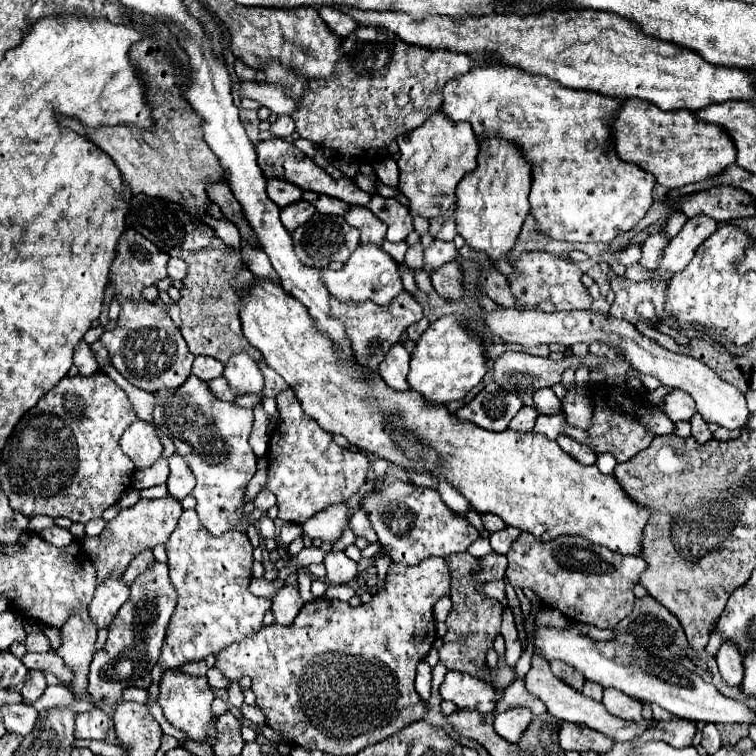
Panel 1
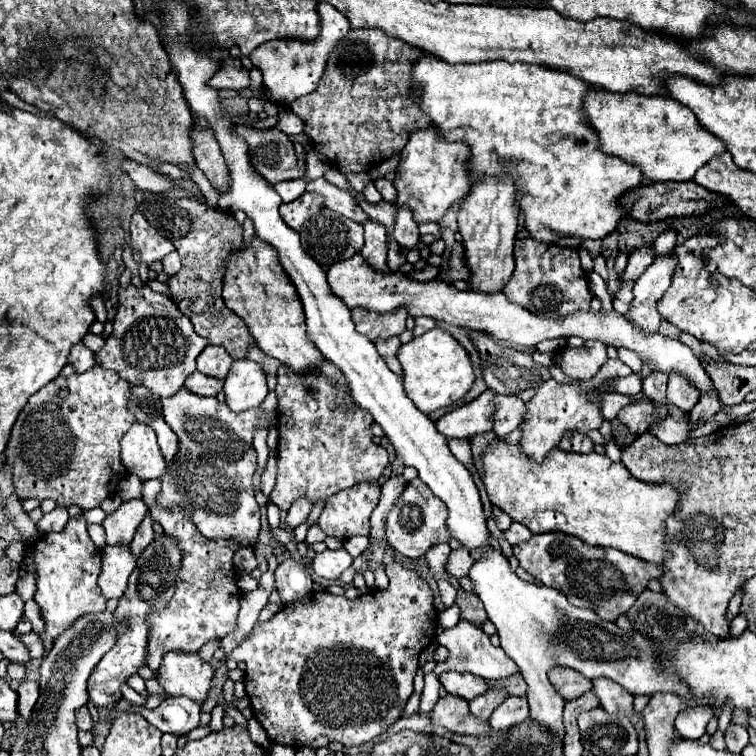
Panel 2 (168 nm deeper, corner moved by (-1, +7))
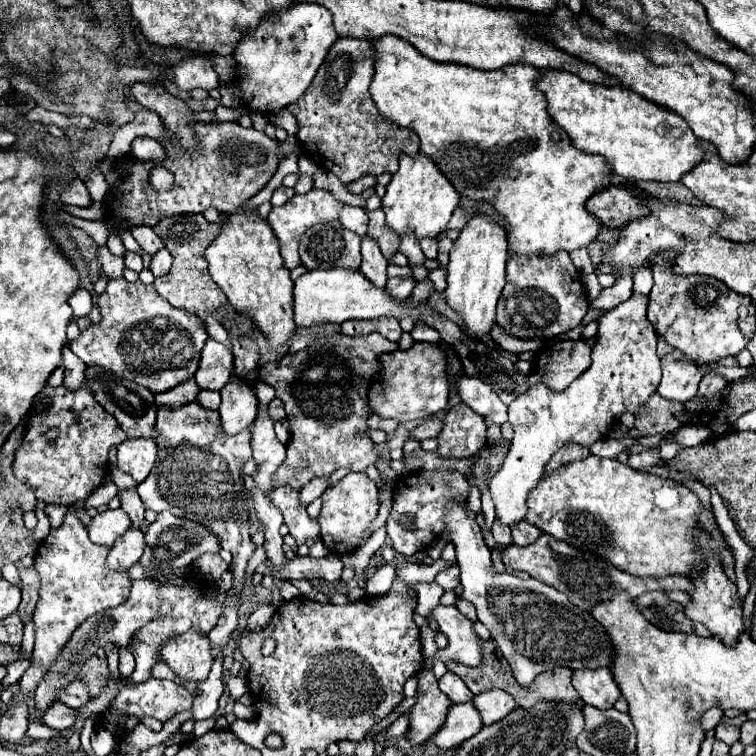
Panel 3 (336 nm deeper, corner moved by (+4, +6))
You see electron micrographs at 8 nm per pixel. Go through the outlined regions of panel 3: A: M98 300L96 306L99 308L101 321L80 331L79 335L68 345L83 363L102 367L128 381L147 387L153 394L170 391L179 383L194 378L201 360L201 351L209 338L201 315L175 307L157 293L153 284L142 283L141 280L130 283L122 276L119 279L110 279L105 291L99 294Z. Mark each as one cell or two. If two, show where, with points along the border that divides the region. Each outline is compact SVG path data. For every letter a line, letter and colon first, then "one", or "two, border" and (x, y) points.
A: one

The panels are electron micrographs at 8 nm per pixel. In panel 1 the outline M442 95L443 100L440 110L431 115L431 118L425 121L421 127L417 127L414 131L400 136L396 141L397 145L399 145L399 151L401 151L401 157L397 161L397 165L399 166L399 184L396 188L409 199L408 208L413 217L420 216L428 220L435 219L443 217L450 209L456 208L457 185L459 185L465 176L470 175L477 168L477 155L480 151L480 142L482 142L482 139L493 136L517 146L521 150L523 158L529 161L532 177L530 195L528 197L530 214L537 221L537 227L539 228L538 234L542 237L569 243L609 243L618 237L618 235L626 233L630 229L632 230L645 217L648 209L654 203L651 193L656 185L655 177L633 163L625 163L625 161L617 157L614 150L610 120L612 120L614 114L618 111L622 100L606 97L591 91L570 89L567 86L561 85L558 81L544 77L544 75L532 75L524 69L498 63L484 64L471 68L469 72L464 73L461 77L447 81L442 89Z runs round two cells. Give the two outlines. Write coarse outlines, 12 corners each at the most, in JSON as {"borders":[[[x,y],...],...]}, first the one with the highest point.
{"borders":[[[498,63],[440,110],[529,161],[542,237],[609,243],[654,203],[622,100]],[[438,110],[400,136],[396,188],[410,214],[456,208],[477,168],[468,121]]]}

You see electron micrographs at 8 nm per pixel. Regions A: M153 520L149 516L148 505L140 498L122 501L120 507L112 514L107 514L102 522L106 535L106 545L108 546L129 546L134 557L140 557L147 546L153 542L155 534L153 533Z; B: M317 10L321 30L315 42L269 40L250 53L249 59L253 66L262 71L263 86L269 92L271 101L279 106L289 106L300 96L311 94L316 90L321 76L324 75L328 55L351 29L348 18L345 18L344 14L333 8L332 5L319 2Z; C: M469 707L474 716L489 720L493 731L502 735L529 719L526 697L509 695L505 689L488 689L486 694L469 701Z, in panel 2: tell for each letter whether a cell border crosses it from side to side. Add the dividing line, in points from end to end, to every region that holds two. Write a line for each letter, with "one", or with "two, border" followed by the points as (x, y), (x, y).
A: two, border (148, 516), (146, 515), (137, 526), (129, 545)
B: one
C: two, border (508, 694), (491, 712), (489, 719)

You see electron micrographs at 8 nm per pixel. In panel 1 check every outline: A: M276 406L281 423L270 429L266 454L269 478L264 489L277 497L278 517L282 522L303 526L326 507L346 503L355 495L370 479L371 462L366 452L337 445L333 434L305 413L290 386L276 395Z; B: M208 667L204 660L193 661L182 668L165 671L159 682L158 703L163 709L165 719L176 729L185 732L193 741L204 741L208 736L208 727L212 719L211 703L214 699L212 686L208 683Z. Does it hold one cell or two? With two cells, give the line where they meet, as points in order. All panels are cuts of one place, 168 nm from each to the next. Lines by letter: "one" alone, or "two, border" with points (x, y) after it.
A: one
B: two, border (177, 670), (182, 670), (194, 676), (205, 676)

